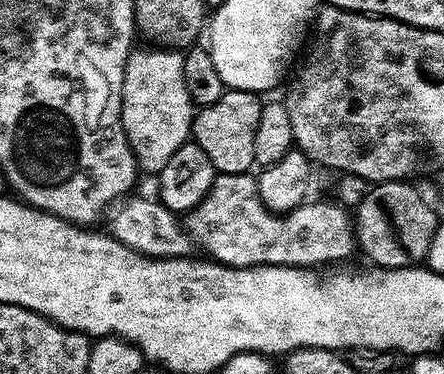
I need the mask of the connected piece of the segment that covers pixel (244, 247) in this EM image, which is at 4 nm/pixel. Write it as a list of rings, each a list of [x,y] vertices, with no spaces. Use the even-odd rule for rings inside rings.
[[[227,172],[215,175],[212,186],[208,190],[206,197],[199,202],[196,207],[190,212],[185,213],[184,227],[187,232],[190,233],[190,239],[195,245],[198,244],[203,248],[203,253],[206,253],[209,257],[212,257],[217,263],[227,264],[229,268],[256,268],[256,267],[291,267],[291,268],[313,268],[317,269],[318,264],[334,264],[337,260],[346,260],[353,252],[356,252],[356,236],[352,231],[352,216],[349,211],[343,205],[330,200],[314,200],[309,202],[303,202],[298,205],[297,208],[287,212],[285,214],[279,214],[271,212],[270,209],[264,206],[264,202],[260,198],[258,193],[258,181],[250,172],[241,172],[240,174],[228,174]]]

